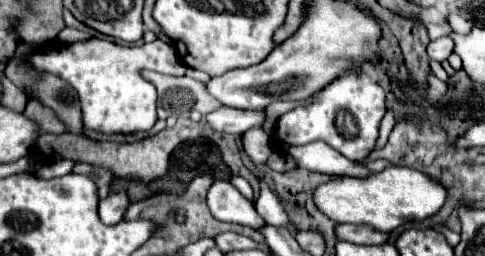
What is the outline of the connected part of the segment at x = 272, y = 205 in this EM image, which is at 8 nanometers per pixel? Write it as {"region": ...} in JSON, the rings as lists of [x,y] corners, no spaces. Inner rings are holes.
{"region":[[[260,181],[260,197],[256,201],[256,211],[268,225],[278,225],[278,227],[286,227],[290,231],[296,231],[296,227],[290,225],[288,215],[284,213],[282,205],[280,205],[280,199],[262,181]]]}

